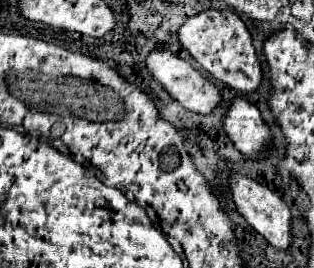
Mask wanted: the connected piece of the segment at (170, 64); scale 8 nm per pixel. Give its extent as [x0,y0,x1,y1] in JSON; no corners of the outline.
[145,47,219,113]

